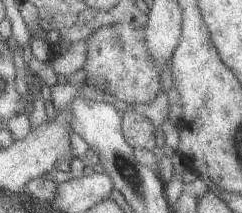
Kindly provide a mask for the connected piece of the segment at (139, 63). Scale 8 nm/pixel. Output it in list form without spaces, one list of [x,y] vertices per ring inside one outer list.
[[[130,25],[96,29],[86,39],[86,61],[82,69],[86,71],[86,85],[94,85],[130,105],[148,105],[160,95],[158,75],[162,71],[156,69],[156,65],[146,53],[142,29],[134,29]]]

